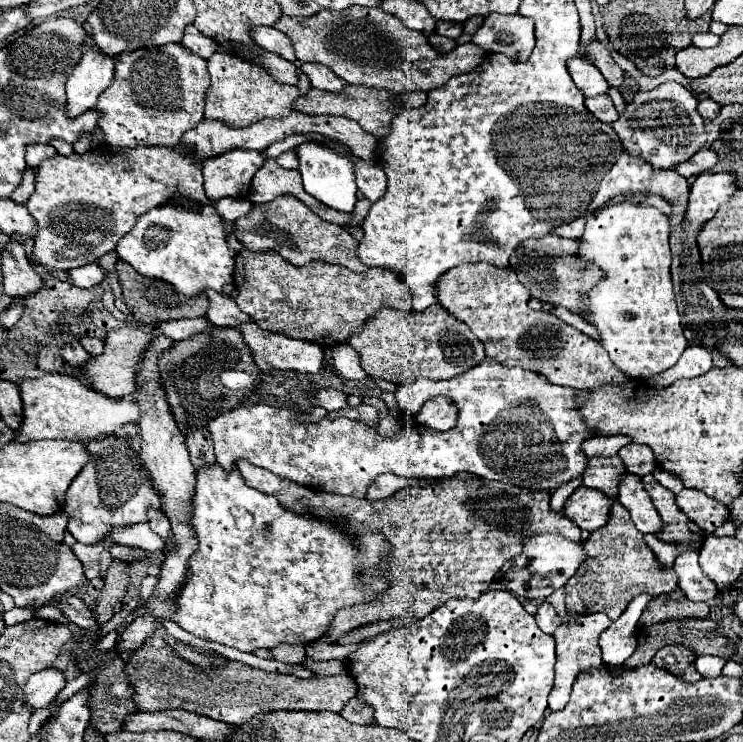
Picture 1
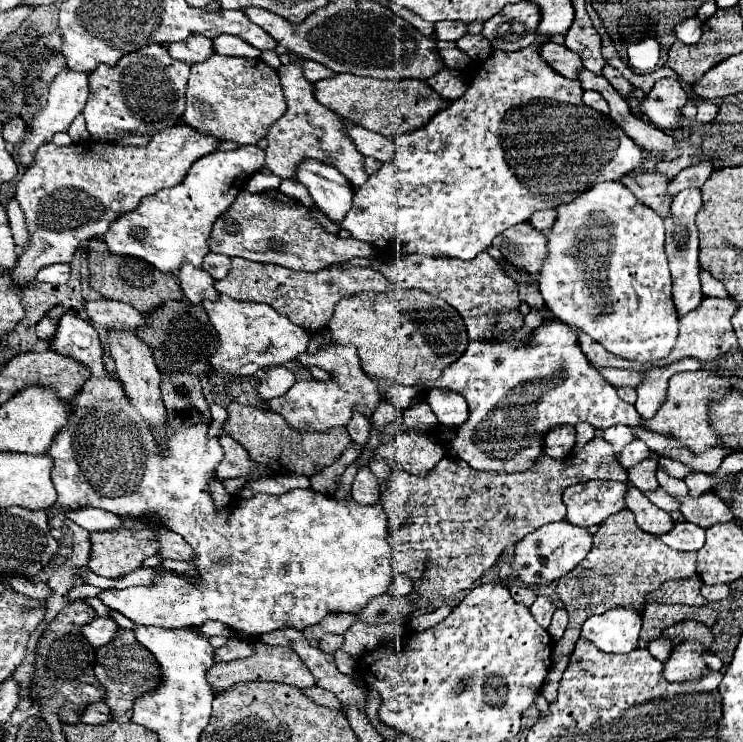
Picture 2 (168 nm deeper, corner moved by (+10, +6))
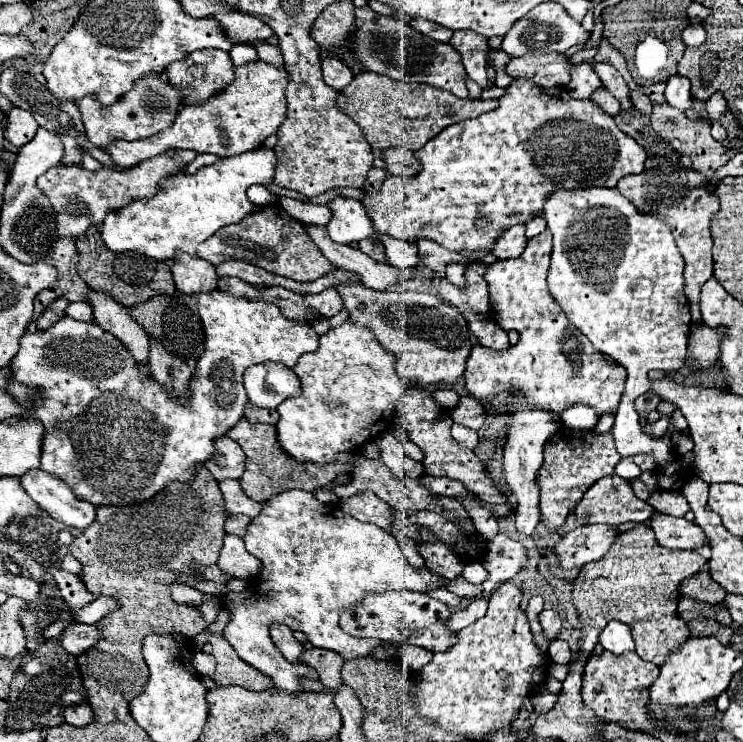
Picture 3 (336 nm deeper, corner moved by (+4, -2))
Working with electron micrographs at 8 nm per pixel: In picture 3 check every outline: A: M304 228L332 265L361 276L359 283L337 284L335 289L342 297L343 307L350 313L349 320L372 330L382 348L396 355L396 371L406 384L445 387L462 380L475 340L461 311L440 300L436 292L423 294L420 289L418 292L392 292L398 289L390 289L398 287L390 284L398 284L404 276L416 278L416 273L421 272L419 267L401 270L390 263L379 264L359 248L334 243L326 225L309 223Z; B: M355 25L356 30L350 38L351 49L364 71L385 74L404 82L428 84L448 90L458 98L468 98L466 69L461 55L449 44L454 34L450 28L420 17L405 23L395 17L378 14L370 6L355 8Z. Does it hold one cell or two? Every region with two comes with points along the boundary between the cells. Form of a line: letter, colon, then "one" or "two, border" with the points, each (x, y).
A: two, border (360, 282), (374, 289), (390, 289)
B: two, border (408, 23), (421, 33), (448, 43)

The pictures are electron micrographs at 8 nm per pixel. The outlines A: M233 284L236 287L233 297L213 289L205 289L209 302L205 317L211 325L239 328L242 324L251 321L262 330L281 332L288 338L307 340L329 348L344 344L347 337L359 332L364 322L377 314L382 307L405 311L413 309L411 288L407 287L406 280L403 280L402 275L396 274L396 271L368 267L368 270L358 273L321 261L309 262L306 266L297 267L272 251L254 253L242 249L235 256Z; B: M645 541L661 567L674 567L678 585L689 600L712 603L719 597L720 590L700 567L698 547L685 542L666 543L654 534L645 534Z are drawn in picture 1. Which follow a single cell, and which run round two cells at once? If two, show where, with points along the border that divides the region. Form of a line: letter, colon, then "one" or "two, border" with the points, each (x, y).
A: two, border (233, 297), (237, 307), (244, 311), (251, 320)
B: two, border (697, 550), (694, 548), (684, 549), (675, 558), (673, 566)

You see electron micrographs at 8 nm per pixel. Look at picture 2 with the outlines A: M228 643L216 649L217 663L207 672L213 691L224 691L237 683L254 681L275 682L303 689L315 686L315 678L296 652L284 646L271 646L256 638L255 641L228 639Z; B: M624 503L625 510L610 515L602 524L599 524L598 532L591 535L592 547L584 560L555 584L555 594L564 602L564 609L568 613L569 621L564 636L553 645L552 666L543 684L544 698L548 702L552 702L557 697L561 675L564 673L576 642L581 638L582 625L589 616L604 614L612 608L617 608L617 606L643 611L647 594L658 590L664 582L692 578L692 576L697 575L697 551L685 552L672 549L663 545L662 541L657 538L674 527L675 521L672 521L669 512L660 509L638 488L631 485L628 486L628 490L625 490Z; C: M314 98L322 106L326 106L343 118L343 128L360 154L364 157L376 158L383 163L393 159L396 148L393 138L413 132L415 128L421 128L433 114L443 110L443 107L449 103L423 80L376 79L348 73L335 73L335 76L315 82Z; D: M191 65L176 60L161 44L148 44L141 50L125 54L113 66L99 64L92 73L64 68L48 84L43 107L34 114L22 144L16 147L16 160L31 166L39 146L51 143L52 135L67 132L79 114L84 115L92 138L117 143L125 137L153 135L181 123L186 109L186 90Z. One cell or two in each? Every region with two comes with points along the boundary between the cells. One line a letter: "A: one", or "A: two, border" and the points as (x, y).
A: two, border (255, 641), (254, 651), (248, 657), (218, 662)
B: two, border (626, 509), (633, 514), (635, 523), (639, 527), (656, 536)
C: two, border (343, 120), (346, 119), (372, 131), (377, 131), (388, 138), (392, 138)
D: two, border (90, 73), (88, 78), (89, 93), (81, 113)

